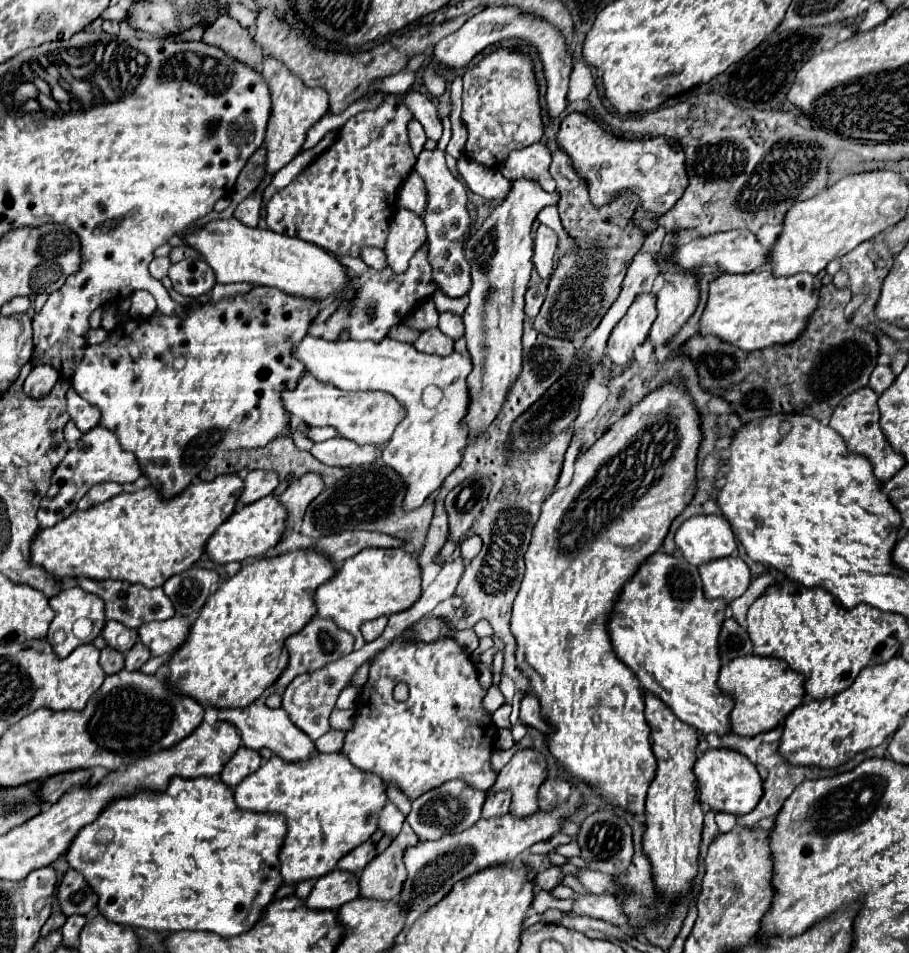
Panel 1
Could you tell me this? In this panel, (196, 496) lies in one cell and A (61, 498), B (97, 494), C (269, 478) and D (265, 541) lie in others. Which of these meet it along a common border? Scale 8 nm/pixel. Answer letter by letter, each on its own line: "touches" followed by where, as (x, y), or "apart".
A: touches (58, 521)
B: touches (99, 503)
C: touches (239, 494)
D: touches (217, 529)

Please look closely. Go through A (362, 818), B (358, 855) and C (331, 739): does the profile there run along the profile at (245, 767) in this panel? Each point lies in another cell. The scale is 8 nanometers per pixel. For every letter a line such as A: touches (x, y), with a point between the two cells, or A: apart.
A: touches (248, 775)
B: apart
C: apart

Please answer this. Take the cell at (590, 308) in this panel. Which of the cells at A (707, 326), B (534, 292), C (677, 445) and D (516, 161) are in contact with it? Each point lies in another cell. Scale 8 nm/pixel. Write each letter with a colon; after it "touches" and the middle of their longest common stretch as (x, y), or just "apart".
A: apart
B: touches (542, 303)
C: apart
D: touches (550, 173)

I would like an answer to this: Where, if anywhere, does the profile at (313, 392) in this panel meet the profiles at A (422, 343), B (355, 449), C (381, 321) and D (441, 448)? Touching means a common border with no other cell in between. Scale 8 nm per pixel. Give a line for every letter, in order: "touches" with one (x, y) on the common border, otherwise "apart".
A: apart
B: touches (357, 442)
C: apart
D: touches (365, 390)

